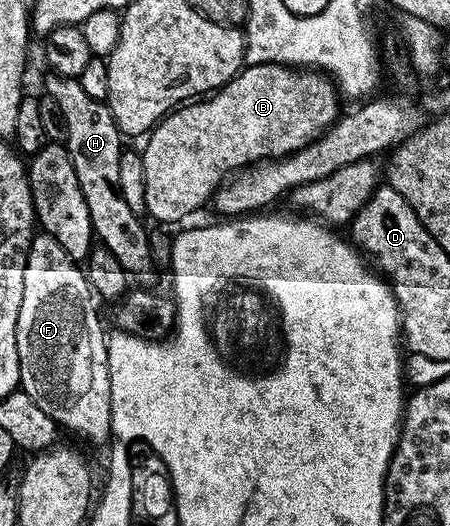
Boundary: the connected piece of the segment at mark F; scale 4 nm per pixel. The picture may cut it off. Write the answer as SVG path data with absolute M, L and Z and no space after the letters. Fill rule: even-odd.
M43 231L35 234L23 271L22 304L16 328L20 389L46 415L54 418L57 426L100 443L107 442L111 436L112 408L107 334L102 329L93 300L94 292L85 272L66 255L58 241Z

